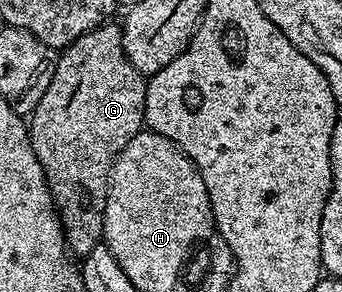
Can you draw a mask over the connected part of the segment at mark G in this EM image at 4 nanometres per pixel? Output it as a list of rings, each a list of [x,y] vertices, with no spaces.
[[[105,21],[63,48],[55,56],[50,85],[26,123],[60,219],[64,246],[76,257],[88,255],[103,240],[108,174],[130,137],[145,126],[146,79],[128,63],[121,43],[121,28]]]

